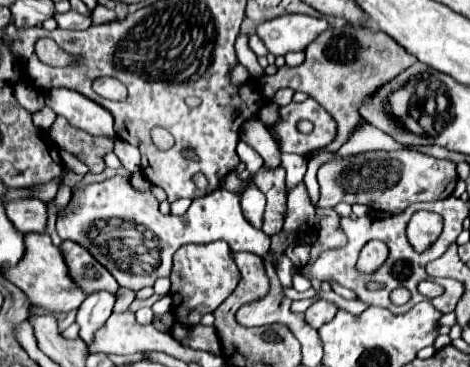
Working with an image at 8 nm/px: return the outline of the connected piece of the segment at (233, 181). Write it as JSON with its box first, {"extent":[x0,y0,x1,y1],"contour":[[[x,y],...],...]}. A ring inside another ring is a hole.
{"extent":[223,171,248,193],"contour":[[[232,171],[223,180],[223,187],[229,191],[242,193],[248,186],[247,180],[240,180],[236,171]]]}

